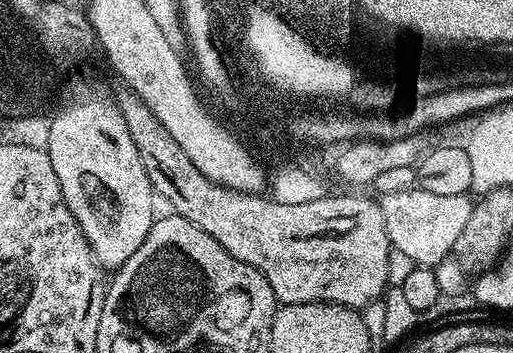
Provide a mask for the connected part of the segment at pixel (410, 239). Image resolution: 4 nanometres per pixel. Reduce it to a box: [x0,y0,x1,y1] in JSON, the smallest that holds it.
[379,185,475,268]

